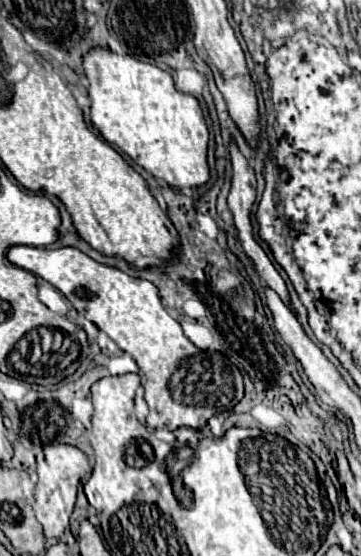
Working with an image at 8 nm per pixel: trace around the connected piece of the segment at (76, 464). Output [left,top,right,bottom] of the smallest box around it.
[35,445,89,537]

